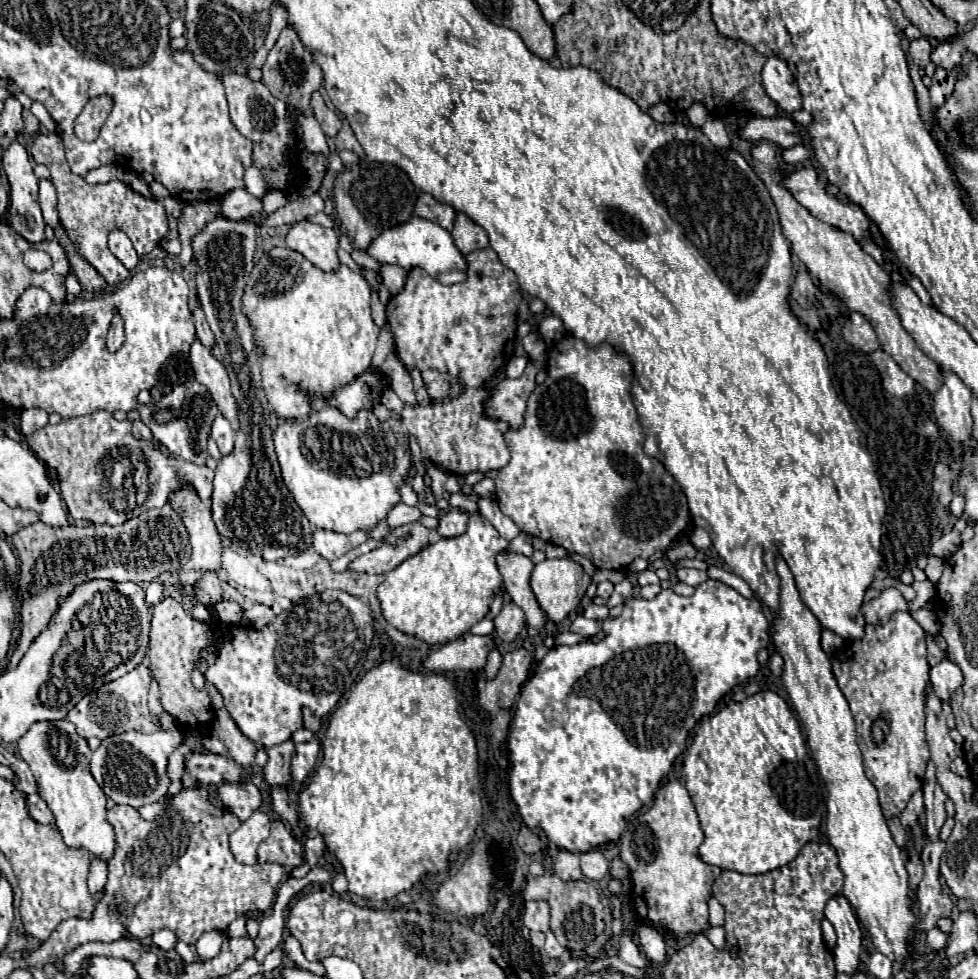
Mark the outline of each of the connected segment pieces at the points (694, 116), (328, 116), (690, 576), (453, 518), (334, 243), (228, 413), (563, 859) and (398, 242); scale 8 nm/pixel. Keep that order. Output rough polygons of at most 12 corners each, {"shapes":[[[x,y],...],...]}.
{"shapes":[[[692,104],[688,114],[692,126],[700,126],[708,118],[706,106]],[[320,92],[310,106],[322,132],[334,138],[340,130],[338,114],[324,104]],[[678,568],[678,580],[698,586],[708,580],[704,570]],[[450,510],[440,516],[442,538],[464,534],[468,514]],[[296,222],[286,244],[324,272],[334,272],[334,230]],[[198,338],[190,346],[194,378],[238,428],[228,374]],[[560,850],[554,874],[562,880],[580,880],[578,854]],[[412,218],[368,248],[382,264],[466,280],[466,258],[442,226]]]}

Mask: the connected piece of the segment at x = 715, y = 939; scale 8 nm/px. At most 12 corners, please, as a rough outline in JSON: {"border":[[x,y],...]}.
{"border":[[710,928],[708,938],[718,950],[726,946],[726,930]]}

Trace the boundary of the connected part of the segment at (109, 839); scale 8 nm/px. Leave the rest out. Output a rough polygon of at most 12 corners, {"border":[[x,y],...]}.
{"border":[[68,720],[18,740],[66,846],[108,862],[116,832]]}

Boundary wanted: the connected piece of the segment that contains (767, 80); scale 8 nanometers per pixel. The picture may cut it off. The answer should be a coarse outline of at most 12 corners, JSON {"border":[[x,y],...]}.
{"border":[[770,56],[762,68],[768,96],[788,114],[802,96],[786,60]]}

